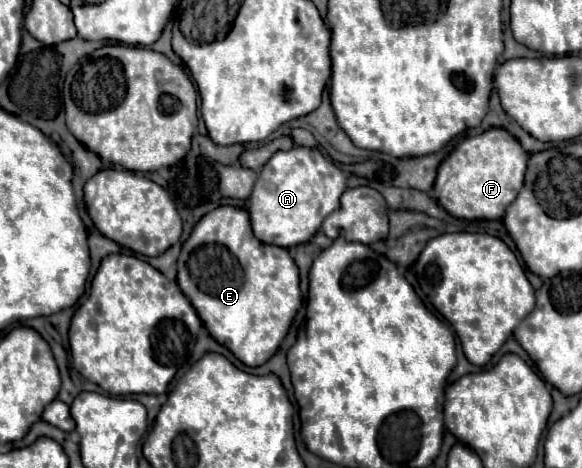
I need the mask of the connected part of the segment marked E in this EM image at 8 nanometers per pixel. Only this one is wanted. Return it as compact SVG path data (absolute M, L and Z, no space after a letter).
M219 206L207 212L183 242L177 260L177 284L201 316L209 334L229 348L245 366L261 366L267 362L283 342L297 310L301 308L299 270L285 248L259 242L253 236L249 214L235 206Z

